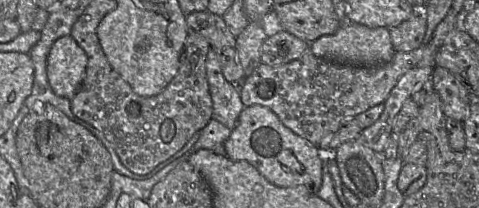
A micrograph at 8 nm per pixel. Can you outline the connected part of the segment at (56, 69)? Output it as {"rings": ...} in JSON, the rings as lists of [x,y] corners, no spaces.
{"rings":[[[58,38],[47,57],[47,78],[53,92],[71,100],[81,86],[86,66],[86,53],[74,38]]]}

